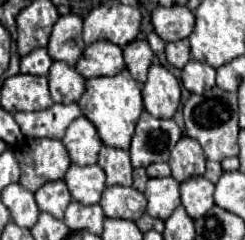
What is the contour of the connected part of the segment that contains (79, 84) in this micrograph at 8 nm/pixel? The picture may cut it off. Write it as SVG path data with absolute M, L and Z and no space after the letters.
M55 61L49 71L49 89L55 103L77 103L85 93L85 77L75 67Z

